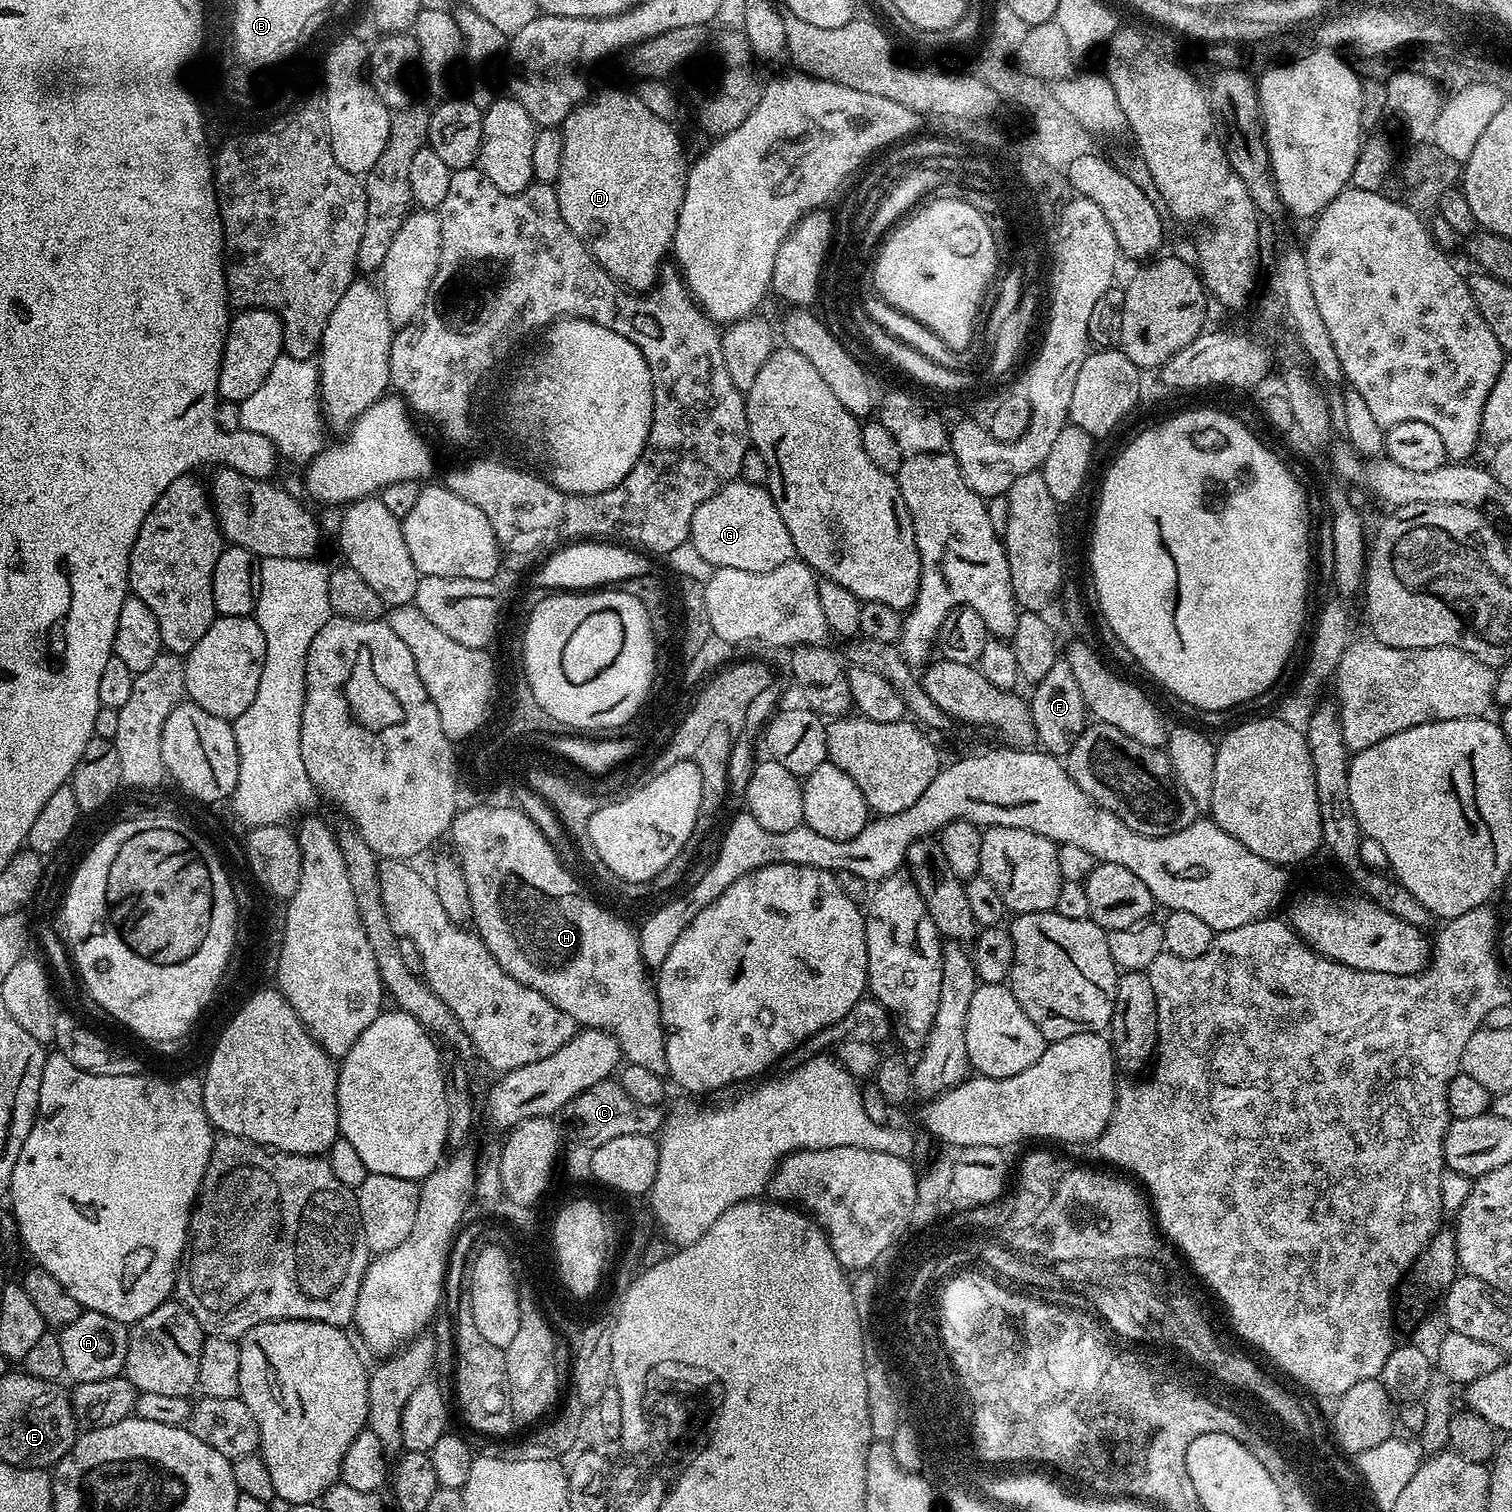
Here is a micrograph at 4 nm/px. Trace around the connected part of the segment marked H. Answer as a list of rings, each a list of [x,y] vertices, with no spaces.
[[[468,808],[465,812],[464,809],[457,811],[456,816],[452,819],[450,837],[452,836],[452,844],[456,847],[454,852],[460,861],[460,869],[464,871],[466,890],[470,890],[471,923],[474,925],[476,935],[482,938],[486,950],[490,950],[490,954],[494,954],[498,966],[502,966],[502,970],[506,970],[506,974],[510,974],[510,978],[522,982],[522,986],[526,986],[530,990],[538,990],[538,994],[542,994],[542,998],[546,998],[554,1006],[558,1006],[558,1010],[570,1014],[570,1018],[574,1018],[577,1025],[584,1028],[601,1028],[603,1032],[609,1032],[620,1043],[620,1051],[627,1063],[643,1066],[645,1070],[654,1070],[654,1074],[664,1076],[668,1067],[666,1066],[664,1023],[660,1017],[660,999],[656,996],[650,976],[648,980],[650,969],[642,958],[637,929],[631,928],[622,917],[615,916],[610,909],[603,908],[598,901],[591,900],[584,893],[585,885],[581,881],[564,875],[563,869],[557,863],[561,853],[544,837],[543,830],[531,820],[532,816],[527,811],[520,808],[519,810],[516,808]]]

